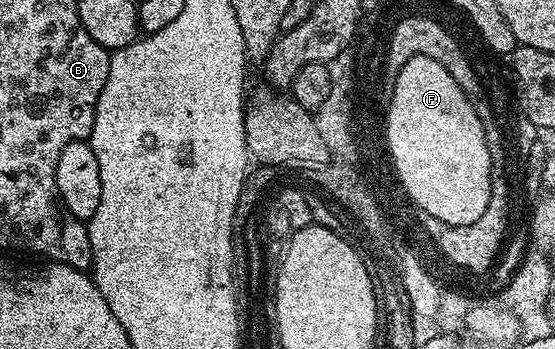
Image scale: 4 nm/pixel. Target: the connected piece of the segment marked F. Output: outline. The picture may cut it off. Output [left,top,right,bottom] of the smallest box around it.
[384,58,485,225]

